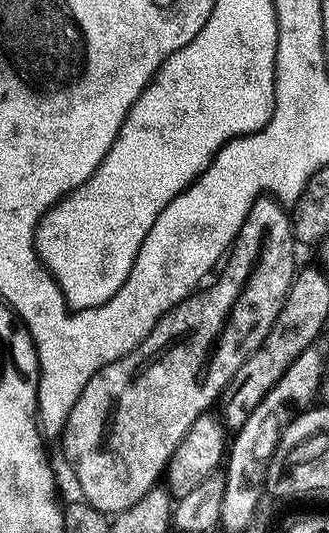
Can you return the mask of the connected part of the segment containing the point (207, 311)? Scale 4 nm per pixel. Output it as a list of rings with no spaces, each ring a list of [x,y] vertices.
[[[260,198],[253,202],[253,206],[249,210],[249,214],[245,218],[245,222],[239,231],[243,235],[243,240],[267,240],[265,250],[257,252],[261,254],[261,258],[253,258],[247,274],[259,274],[265,280],[265,304],[261,306],[259,312],[255,312],[253,308],[245,308],[245,306],[227,306],[227,300],[223,304],[217,304],[217,298],[221,298],[221,294],[225,294],[223,298],[227,298],[227,292],[223,290],[225,273],[220,271],[217,279],[211,284],[211,289],[207,293],[203,290],[196,291],[178,304],[171,312],[167,312],[153,326],[153,330],[140,342],[128,356],[123,356],[120,360],[112,360],[109,366],[105,366],[96,376],[87,377],[87,385],[85,390],[81,390],[81,398],[77,398],[77,402],[73,406],[73,410],[67,416],[67,424],[61,433],[61,441],[63,440],[63,452],[67,455],[67,460],[71,463],[71,468],[75,471],[75,476],[79,479],[79,488],[82,499],[88,504],[92,504],[97,510],[108,514],[118,514],[124,512],[129,506],[138,504],[141,498],[145,498],[145,494],[150,488],[156,487],[160,483],[161,477],[164,475],[169,458],[173,454],[173,450],[177,450],[177,442],[181,442],[181,438],[185,438],[185,434],[189,430],[189,426],[193,426],[193,422],[201,415],[208,411],[207,408],[211,403],[218,401],[222,397],[227,383],[230,382],[237,374],[237,370],[241,370],[241,366],[253,353],[263,345],[263,340],[269,334],[269,330],[273,326],[273,322],[277,322],[277,314],[281,314],[281,306],[285,306],[285,298],[291,289],[291,283],[295,280],[297,271],[297,263],[295,264],[295,248],[297,249],[297,241],[293,233],[291,233],[291,217],[288,209],[284,207],[280,201],[274,198]]]

